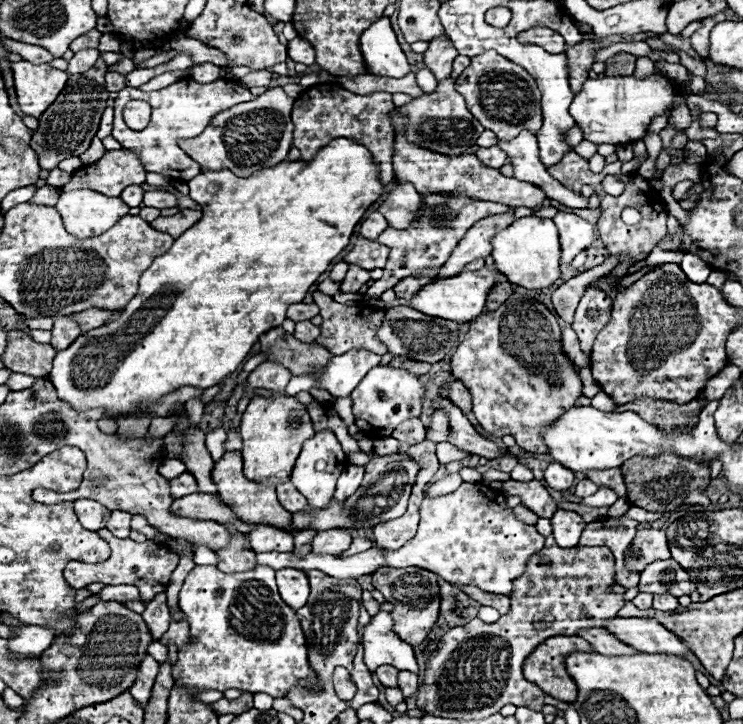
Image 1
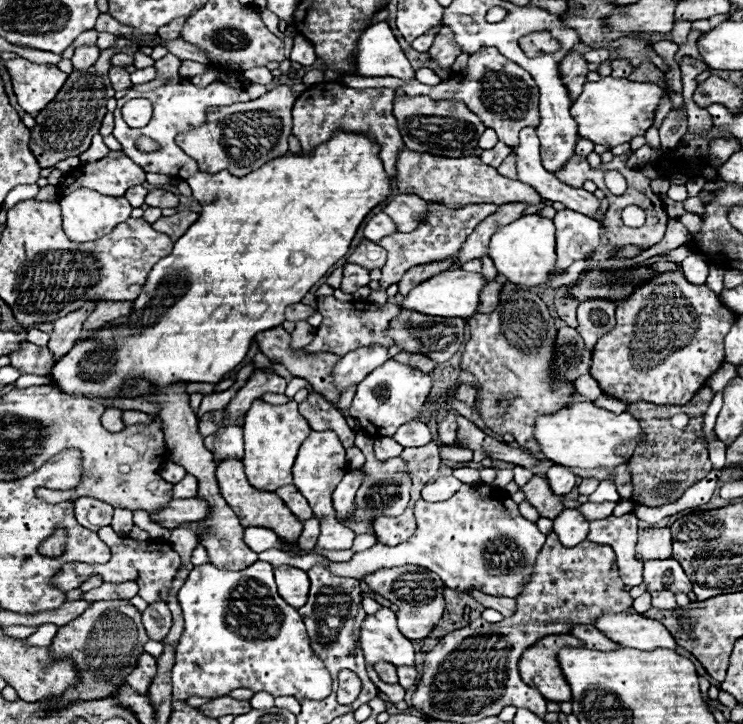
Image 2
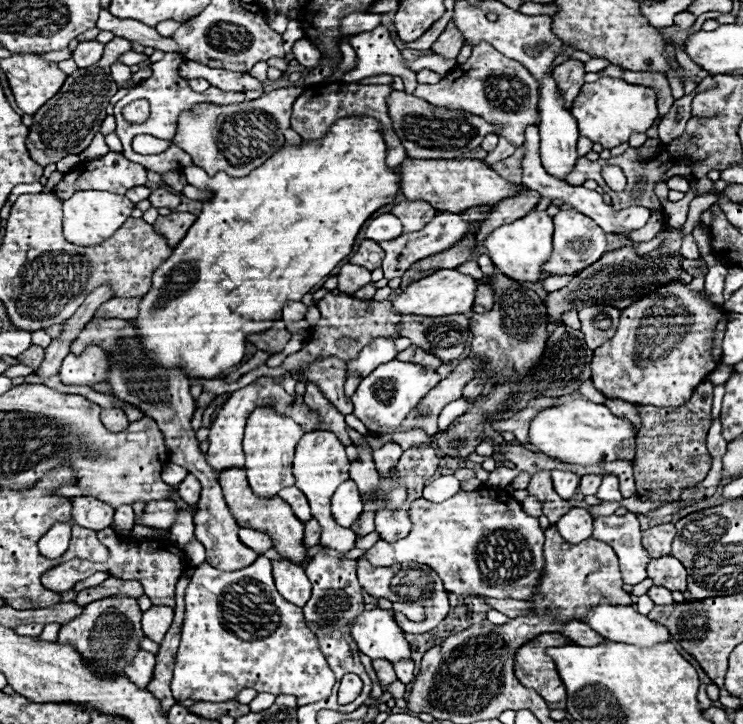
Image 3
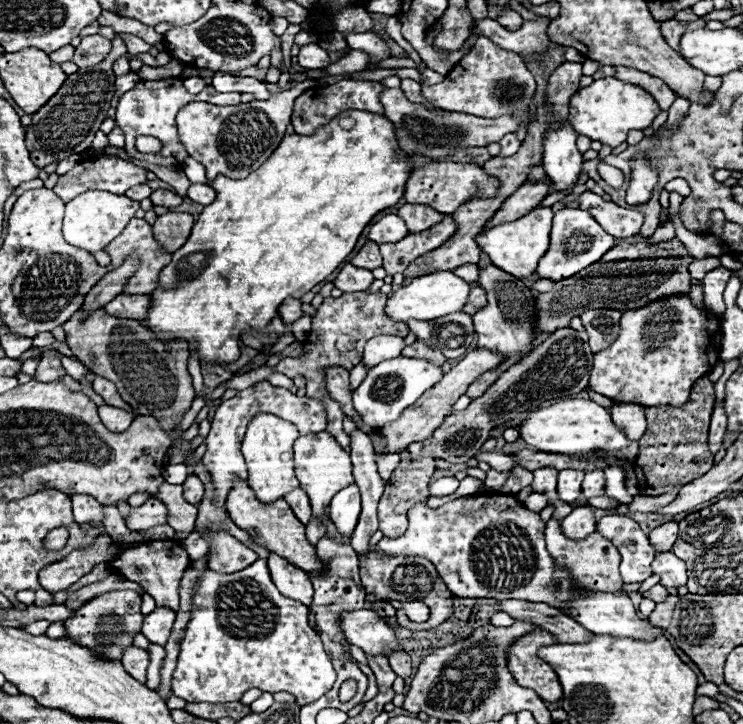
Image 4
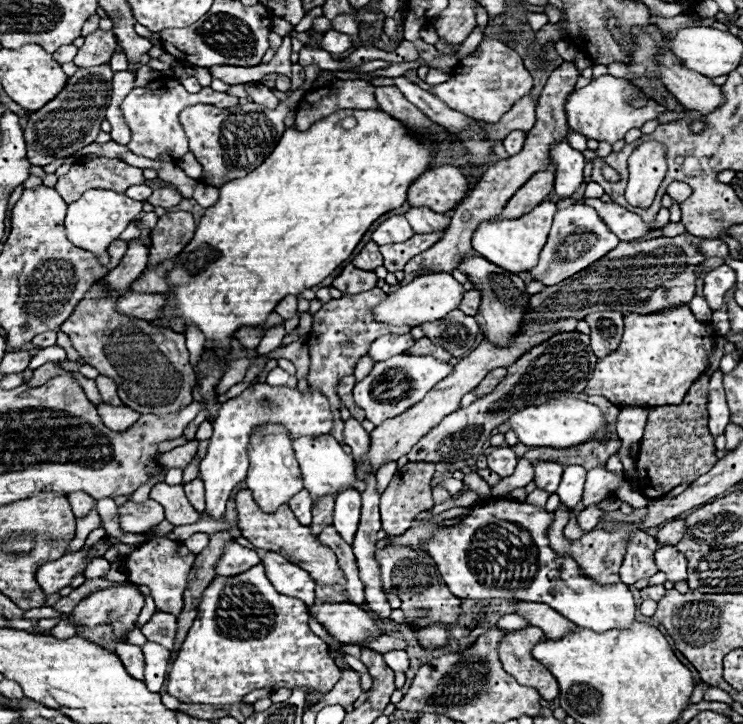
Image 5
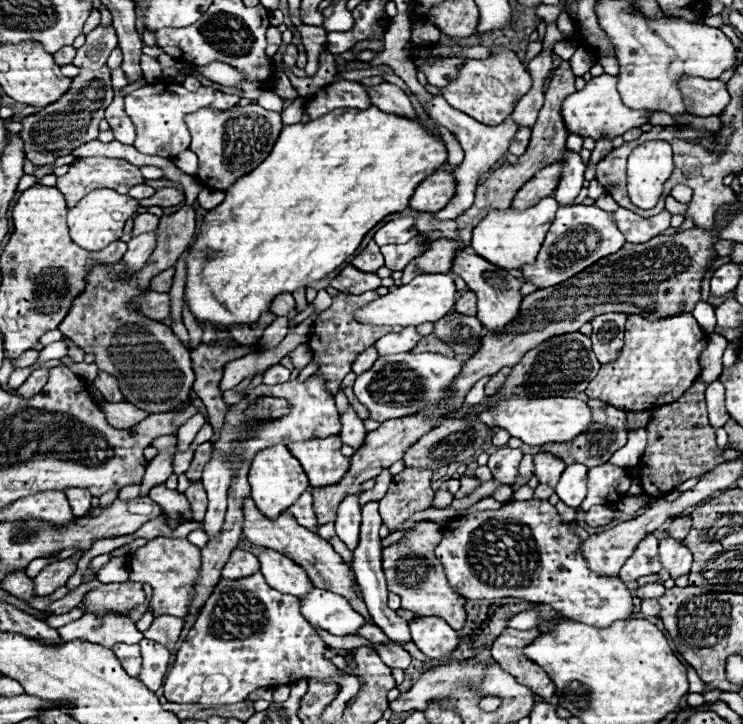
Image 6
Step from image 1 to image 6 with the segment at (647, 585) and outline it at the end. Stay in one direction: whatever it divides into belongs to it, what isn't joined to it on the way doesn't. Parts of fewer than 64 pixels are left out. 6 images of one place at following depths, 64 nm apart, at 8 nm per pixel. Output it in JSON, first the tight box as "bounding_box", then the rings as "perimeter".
{"bounding_box":[660,536,692,580],"perimeter":[[[670,536],[662,538],[660,540],[660,560],[662,560],[662,566],[666,570],[670,570],[672,578],[676,580],[678,576],[682,574],[688,574],[690,572],[690,564],[692,564],[692,552],[684,546],[684,542],[680,540],[674,540]]]}

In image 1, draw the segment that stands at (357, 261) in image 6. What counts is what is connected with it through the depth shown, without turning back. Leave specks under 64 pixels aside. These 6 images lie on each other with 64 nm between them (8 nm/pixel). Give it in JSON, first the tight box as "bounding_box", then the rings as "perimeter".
{"bounding_box":[344,238,390,270],"perimeter":[[[358,238],[354,248],[346,254],[344,260],[348,264],[356,264],[364,270],[374,270],[374,268],[384,268],[384,264],[388,260],[388,252],[390,252],[390,248],[386,248],[374,240]]]}

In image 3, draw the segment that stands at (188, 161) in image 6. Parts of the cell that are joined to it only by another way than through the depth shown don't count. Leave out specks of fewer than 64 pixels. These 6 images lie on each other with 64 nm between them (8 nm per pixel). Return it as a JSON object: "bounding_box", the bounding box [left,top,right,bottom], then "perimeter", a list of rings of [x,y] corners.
{"bounding_box":[134,116,400,378],"perimeter":[[[346,116],[336,120],[328,132],[314,140],[314,142],[300,142],[298,146],[292,144],[284,144],[274,156],[270,156],[270,160],[266,160],[266,164],[262,164],[260,168],[256,168],[254,172],[250,172],[244,178],[230,178],[226,172],[218,172],[216,176],[210,176],[198,166],[190,166],[186,168],[186,178],[188,184],[197,188],[212,190],[214,196],[204,202],[204,208],[198,216],[198,220],[190,226],[188,234],[184,236],[184,240],[174,248],[172,256],[154,272],[154,280],[152,280],[152,288],[150,292],[142,298],[142,306],[140,306],[140,314],[134,322],[134,326],[140,330],[142,334],[142,344],[146,346],[146,356],[162,368],[184,368],[186,374],[192,378],[214,378],[220,372],[224,372],[226,368],[238,364],[244,356],[244,342],[248,334],[256,334],[256,332],[264,332],[268,328],[272,328],[274,320],[282,318],[282,306],[286,300],[302,300],[304,294],[308,294],[322,278],[326,278],[340,260],[344,260],[354,246],[354,240],[360,232],[360,228],[364,226],[364,222],[382,206],[392,204],[400,192],[398,184],[400,184],[400,168],[388,168],[386,164],[386,142],[382,136],[382,124],[376,118],[370,116]]]}

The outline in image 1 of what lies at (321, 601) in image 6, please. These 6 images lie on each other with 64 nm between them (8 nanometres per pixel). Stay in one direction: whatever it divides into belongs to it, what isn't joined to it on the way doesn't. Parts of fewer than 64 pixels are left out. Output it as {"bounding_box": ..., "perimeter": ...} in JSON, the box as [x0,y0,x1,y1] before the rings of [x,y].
{"bounding_box":[364,610,418,672],"perimeter":[[[380,610],[364,626],[364,662],[374,672],[382,664],[392,664],[398,670],[418,672],[414,650],[410,644],[394,634],[394,624],[390,612]]]}

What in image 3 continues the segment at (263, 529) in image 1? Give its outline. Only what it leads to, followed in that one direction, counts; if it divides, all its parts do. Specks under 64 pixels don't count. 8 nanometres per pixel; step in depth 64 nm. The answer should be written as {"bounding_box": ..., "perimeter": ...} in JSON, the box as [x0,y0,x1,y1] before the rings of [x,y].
{"bounding_box":[238,528,272,552],"perimeter":[[[240,528],[240,530],[238,530],[238,536],[240,536],[240,540],[242,540],[246,546],[254,548],[256,552],[266,552],[266,548],[272,548],[272,540],[270,540],[266,534],[258,532],[258,530]]]}

